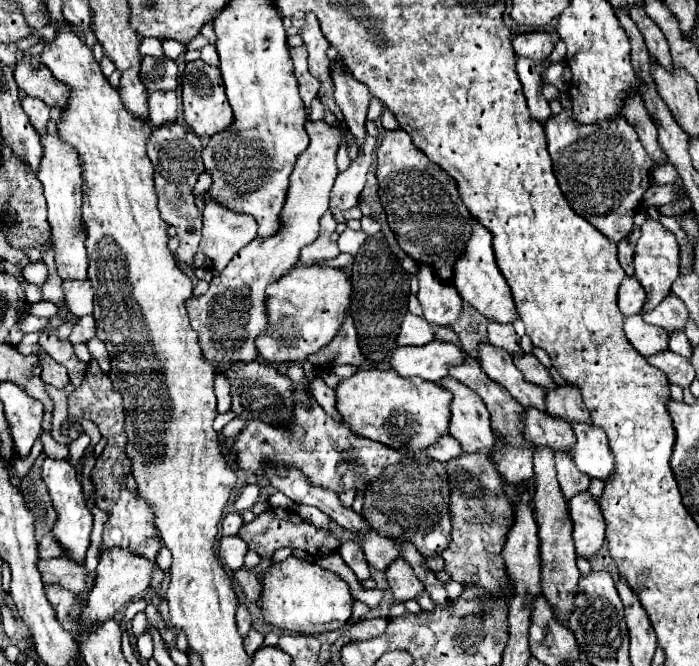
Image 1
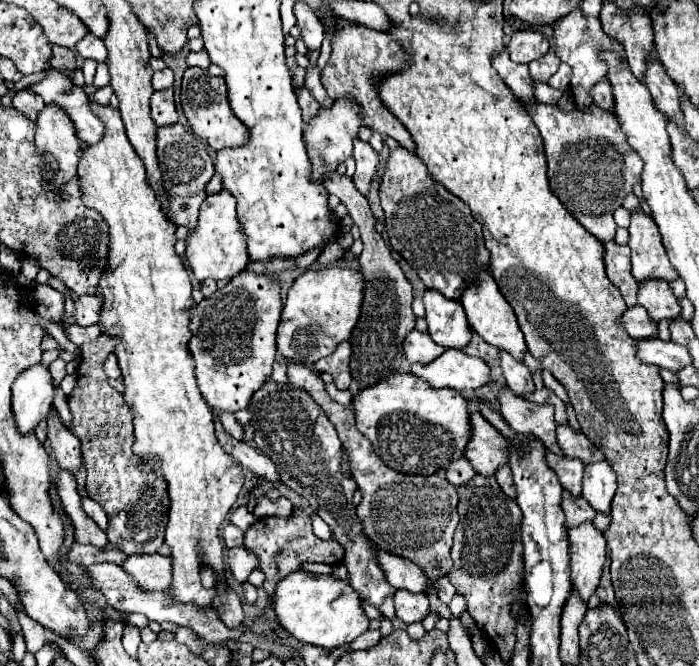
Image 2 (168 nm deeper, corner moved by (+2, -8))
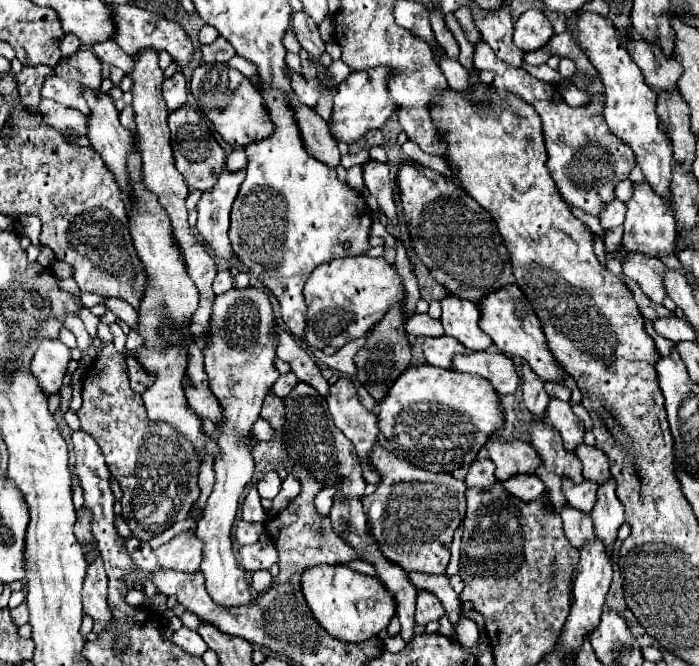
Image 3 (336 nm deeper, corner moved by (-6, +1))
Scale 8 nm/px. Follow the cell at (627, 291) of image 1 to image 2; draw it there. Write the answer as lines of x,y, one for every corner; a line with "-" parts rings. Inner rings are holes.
634,306
624,312
624,330
634,338
634,340
648,340
648,338
658,338
658,324
650,320
646,308

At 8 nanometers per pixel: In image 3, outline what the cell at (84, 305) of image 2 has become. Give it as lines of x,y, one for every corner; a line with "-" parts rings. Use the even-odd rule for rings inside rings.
104,297
104,307
108,311
112,311
120,321
124,321
128,327
136,329
138,325
138,315
134,311
134,307
130,307
130,303
126,303
124,299
114,299
114,297

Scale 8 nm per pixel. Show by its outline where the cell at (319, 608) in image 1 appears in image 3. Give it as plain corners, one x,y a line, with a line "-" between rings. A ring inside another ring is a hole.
346,565
310,567
302,573
300,585
314,619
318,619
318,625
338,641
360,643
368,637
374,637
388,627
392,615
396,613
392,595
376,577
356,573

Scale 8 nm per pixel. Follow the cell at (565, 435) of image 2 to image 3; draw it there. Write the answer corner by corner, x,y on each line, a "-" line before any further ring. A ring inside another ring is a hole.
582,443
582,447
578,447
578,451
576,451
576,457
582,461
586,479
604,483
610,477
610,465
608,465
606,453
600,451
598,447
590,447
590,445

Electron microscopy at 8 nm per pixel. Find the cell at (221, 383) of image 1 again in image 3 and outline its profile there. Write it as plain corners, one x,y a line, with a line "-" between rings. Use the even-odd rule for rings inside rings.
258,419
258,421
254,423
252,437
260,439
260,441
268,441
268,439
272,439
272,435
274,435
274,429
272,429
264,419

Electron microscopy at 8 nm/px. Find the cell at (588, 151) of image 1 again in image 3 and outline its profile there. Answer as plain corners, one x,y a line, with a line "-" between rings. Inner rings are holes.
476,43
474,53
474,67
480,71
492,71
494,73
494,87
498,89
498,95
506,95
506,91
512,91
514,95
522,97
526,103
534,105
538,115
542,117
544,127
544,139
546,139
546,151
548,151
548,171
564,197
566,203
582,209
584,213
590,213
598,217
604,207
616,199
614,187
628,179
628,173
636,167
634,151
622,143
622,139
614,137
614,133
606,127
604,121
604,95
594,93
588,105
582,107
570,107
556,85
544,83
536,77
532,77
526,69
516,69
506,63
502,63
494,51
484,43

